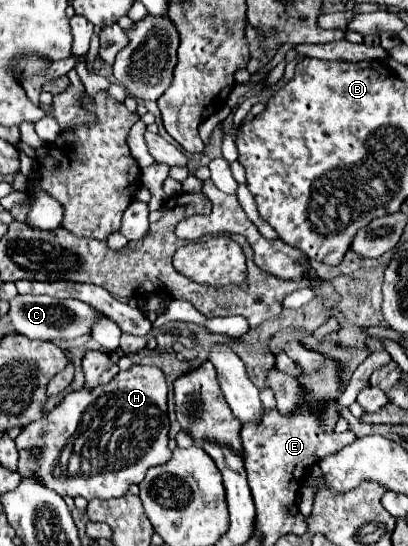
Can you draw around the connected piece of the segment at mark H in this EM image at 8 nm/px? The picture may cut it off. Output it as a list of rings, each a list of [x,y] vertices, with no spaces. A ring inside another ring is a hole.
[[[132,365],[126,371],[120,371],[110,383],[98,385],[94,389],[78,389],[72,393],[66,393],[62,401],[52,409],[46,411],[42,419],[34,421],[32,425],[26,425],[22,433],[16,437],[16,449],[20,453],[18,459],[18,473],[22,477],[28,477],[36,471],[42,485],[48,489],[54,489],[62,497],[84,497],[84,499],[114,499],[128,493],[132,483],[140,483],[146,475],[146,471],[154,465],[162,465],[166,459],[170,459],[168,449],[168,413],[166,413],[166,395],[168,385],[164,379],[164,373],[158,367],[144,367],[144,365]],[[38,447],[40,457],[34,465],[32,449]],[[66,447],[72,447],[72,455],[68,463],[62,463],[62,451]]]

